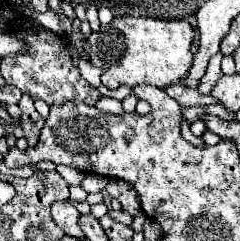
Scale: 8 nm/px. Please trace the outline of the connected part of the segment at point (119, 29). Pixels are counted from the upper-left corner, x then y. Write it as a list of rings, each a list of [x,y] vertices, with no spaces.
[[[113,18],[111,24],[101,26],[99,32],[91,34],[87,40],[91,44],[91,64],[103,70],[101,82],[115,90],[121,84],[137,86],[149,84],[157,88],[167,88],[179,84],[193,64],[191,44],[195,38],[195,28],[185,20],[153,20],[153,18]]]

